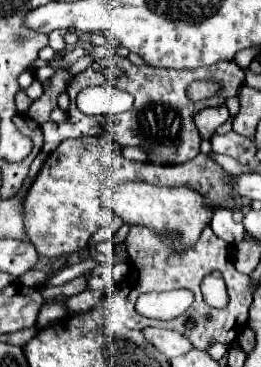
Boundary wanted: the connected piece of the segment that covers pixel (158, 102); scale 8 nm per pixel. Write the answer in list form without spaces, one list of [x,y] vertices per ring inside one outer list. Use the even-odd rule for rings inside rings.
[[[111,56],[103,62],[93,62],[85,72],[73,76],[71,84],[67,86],[67,94],[71,98],[69,104],[69,118],[65,122],[45,122],[41,124],[45,142],[43,142],[42,150],[45,154],[53,152],[63,140],[69,138],[81,137],[85,134],[90,136],[107,136],[111,140],[115,140],[115,144],[119,146],[141,146],[141,150],[149,156],[149,162],[153,164],[181,164],[187,162],[191,158],[195,158],[199,154],[199,146],[201,146],[201,138],[199,132],[193,124],[193,114],[197,114],[199,110],[207,108],[207,106],[223,106],[227,98],[237,96],[239,88],[243,84],[243,68],[239,68],[235,62],[219,62],[213,64],[211,68],[197,68],[197,70],[159,70],[159,68],[147,68],[147,66],[135,66],[131,64],[127,58],[119,58],[119,56]],[[107,64],[119,64],[127,70],[127,76],[121,78],[121,82],[115,82],[117,86],[123,86],[123,90],[131,92],[135,96],[135,104],[131,110],[123,112],[123,114],[115,114],[115,116],[85,116],[77,106],[75,106],[75,98],[77,94],[87,88],[87,86],[97,86],[97,84],[105,84],[105,76],[103,76],[103,68]],[[193,80],[219,80],[223,84],[221,94],[203,100],[199,104],[193,104],[191,100],[187,100],[185,90]]]

